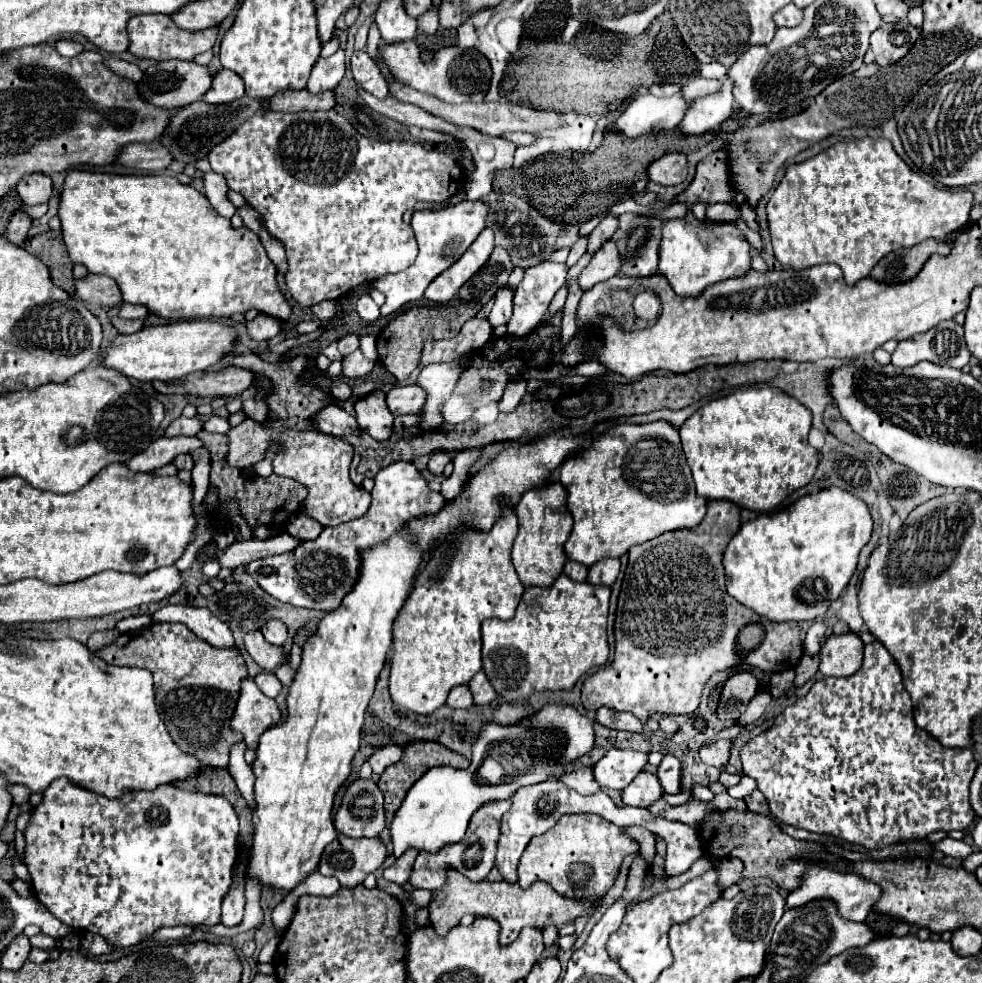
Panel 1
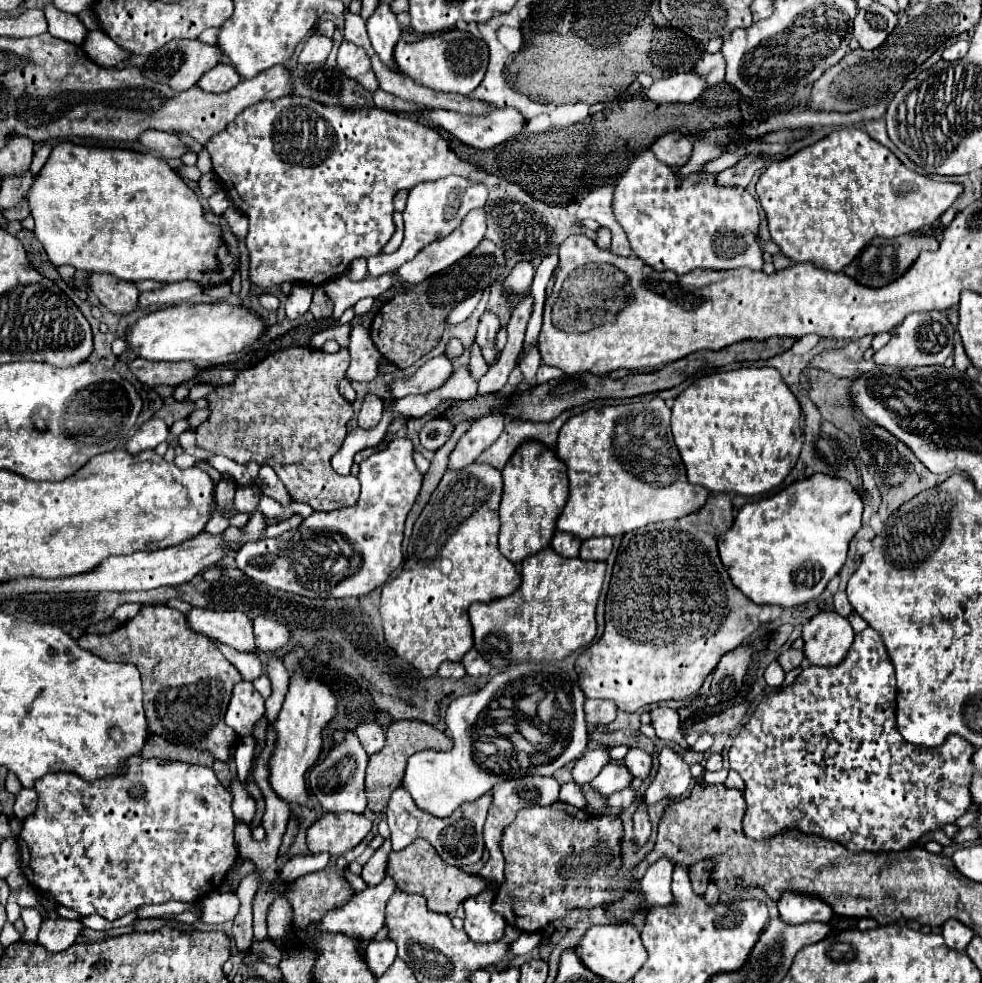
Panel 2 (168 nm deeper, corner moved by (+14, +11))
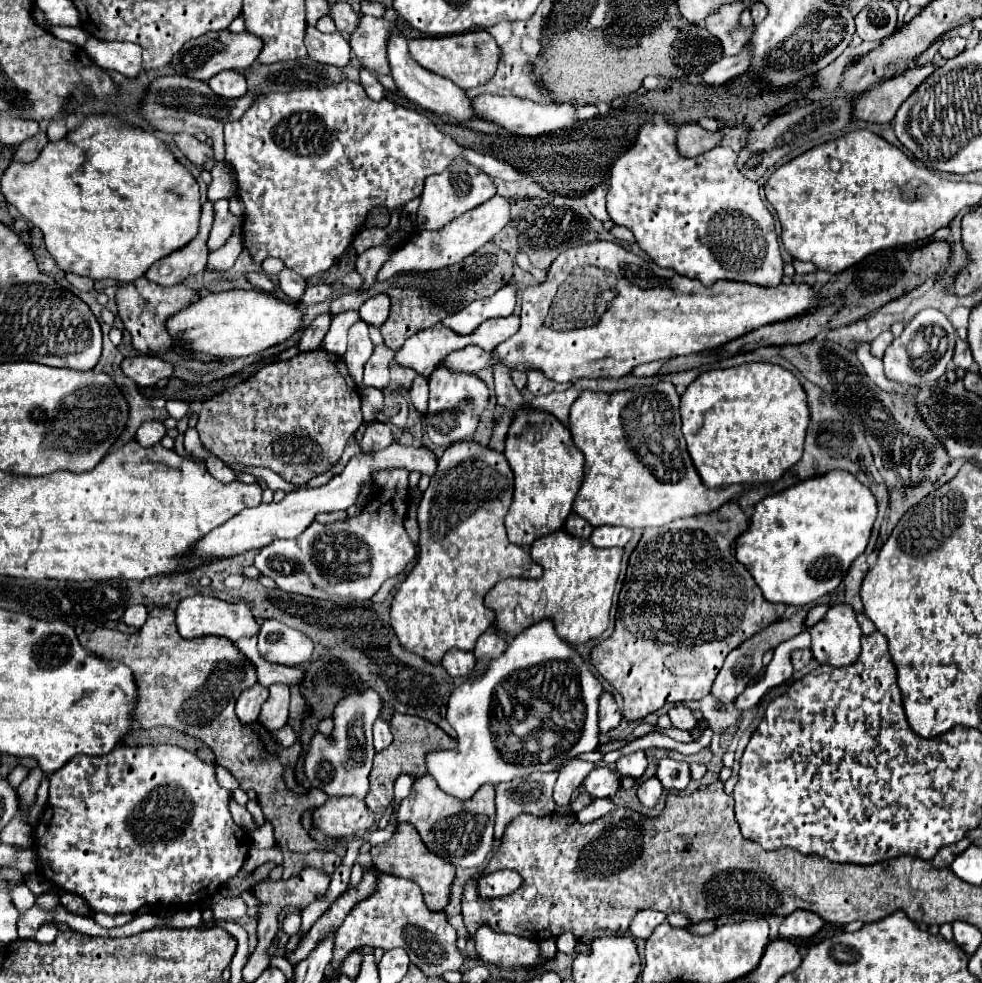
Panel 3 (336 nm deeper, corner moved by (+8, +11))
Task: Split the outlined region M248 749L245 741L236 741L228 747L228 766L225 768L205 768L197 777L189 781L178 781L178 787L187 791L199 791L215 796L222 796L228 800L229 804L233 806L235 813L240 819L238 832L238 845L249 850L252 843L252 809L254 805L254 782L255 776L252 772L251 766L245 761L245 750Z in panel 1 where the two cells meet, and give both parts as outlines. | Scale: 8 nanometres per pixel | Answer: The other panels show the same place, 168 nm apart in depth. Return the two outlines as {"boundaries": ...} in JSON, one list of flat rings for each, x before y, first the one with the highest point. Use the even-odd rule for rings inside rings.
{"boundaries":[[[236,741,228,747,228,766,227,771,237,784,237,788,241,792,243,799,254,805,254,782,255,776,251,766,245,761,245,750,248,749,245,741]],[[205,768,197,777,189,781,178,781,178,787,187,791,199,791,215,796,222,796,233,806,240,819,238,845,249,850,252,843,252,809,243,799,235,780,225,768]]]}

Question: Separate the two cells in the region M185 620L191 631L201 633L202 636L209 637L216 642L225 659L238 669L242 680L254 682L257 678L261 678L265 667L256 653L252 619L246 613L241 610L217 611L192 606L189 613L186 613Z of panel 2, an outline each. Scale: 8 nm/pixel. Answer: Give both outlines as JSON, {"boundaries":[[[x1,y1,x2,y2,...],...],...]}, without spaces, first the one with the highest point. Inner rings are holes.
{"boundaries":[[[192,606,185,620,194,633,201,633,237,651,256,652,252,619,241,610,217,611]],[[216,642,216,645,221,651,221,654,230,661,233,666,238,669,241,678,244,681,254,682,257,678,261,678,262,673,265,671,264,665,256,652,241,652,228,645]]]}

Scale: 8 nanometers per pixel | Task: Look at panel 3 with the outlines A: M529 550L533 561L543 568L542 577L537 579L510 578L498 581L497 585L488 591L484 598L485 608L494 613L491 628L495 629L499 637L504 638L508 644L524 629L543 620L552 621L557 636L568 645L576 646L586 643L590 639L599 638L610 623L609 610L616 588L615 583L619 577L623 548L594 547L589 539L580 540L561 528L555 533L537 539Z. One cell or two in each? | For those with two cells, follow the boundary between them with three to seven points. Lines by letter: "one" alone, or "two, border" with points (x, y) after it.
A: one

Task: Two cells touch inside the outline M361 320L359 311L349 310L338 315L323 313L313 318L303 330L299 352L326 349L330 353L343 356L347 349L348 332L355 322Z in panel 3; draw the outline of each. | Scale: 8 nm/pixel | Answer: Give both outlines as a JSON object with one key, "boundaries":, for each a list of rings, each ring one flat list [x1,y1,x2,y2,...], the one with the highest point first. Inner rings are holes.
{"boundaries":[[[349,310,332,315,330,329,321,342,321,348,330,353,343,356,347,349,348,332,355,322,361,320,359,311]],[[323,313,313,318,311,324,303,330,300,342,298,343,299,352,316,351,320,349,321,342,330,329,332,314]]]}

